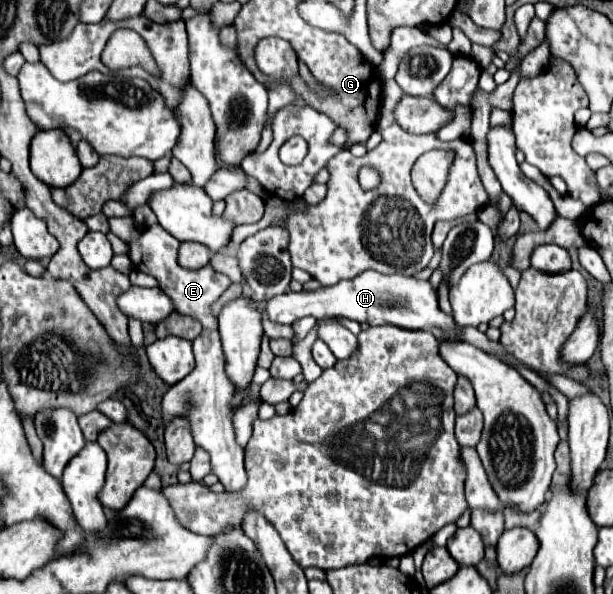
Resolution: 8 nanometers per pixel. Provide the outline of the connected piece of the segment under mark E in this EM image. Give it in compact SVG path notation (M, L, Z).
M155 224L147 228L139 240L129 244L129 258L139 270L151 274L159 282L159 288L173 300L175 310L179 314L199 320L205 330L215 330L217 318L213 316L211 304L219 300L219 296L229 288L231 280L225 274L215 272L211 266L203 266L201 270L181 268L177 262L177 250L179 250L179 242L171 234L167 234L159 224Z

